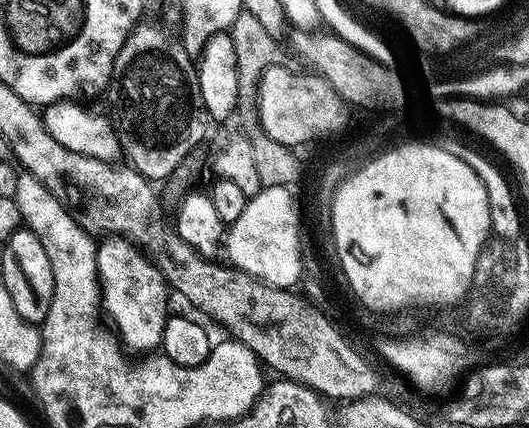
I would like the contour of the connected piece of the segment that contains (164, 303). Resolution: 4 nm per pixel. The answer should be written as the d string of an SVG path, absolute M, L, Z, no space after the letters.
M100 244L96 247L96 274L100 278L102 310L107 321L109 318L116 325L115 333L125 347L152 352L159 347L164 325L170 316L170 287L147 254L131 244L120 245L124 246Z

